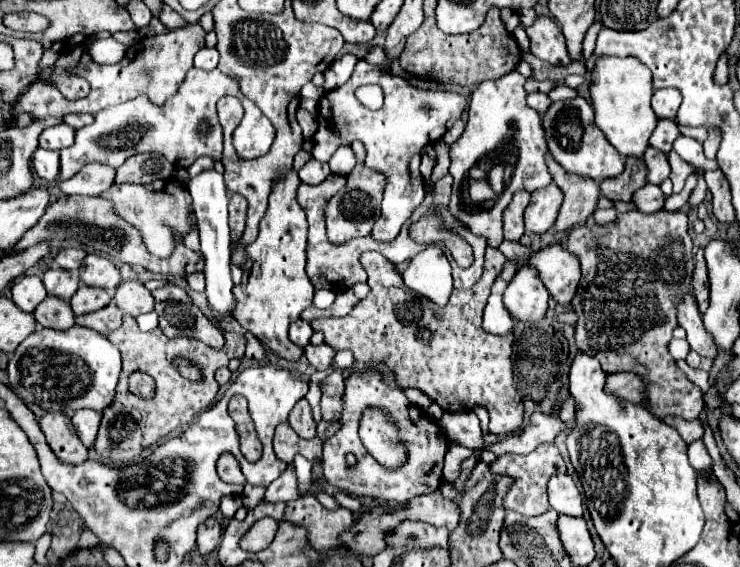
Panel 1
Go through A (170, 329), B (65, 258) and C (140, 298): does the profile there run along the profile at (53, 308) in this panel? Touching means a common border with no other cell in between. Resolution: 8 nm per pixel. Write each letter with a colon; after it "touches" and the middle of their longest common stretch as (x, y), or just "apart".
A: apart
B: apart
C: apart

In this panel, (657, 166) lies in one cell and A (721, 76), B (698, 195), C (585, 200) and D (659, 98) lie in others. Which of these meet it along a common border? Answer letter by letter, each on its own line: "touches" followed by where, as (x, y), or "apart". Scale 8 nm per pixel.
A: apart
B: apart
C: apart
D: apart

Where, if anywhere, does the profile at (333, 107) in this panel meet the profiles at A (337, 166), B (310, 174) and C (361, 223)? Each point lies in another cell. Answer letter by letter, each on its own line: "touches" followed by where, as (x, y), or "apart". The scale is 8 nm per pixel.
A: touches (336, 150)
B: touches (319, 160)
C: touches (382, 194)

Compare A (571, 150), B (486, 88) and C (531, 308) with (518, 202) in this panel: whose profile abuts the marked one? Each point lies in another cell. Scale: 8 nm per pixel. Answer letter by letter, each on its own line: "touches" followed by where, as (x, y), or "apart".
A: apart
B: touches (507, 205)
C: apart

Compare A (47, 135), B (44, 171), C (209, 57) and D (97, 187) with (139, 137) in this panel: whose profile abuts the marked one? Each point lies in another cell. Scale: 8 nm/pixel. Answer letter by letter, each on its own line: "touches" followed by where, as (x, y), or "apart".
A: touches (72, 144)
B: touches (59, 166)
C: touches (203, 69)
D: touches (86, 164)

